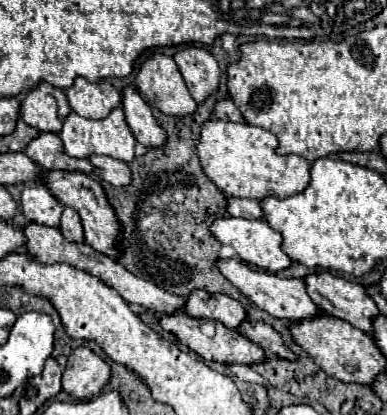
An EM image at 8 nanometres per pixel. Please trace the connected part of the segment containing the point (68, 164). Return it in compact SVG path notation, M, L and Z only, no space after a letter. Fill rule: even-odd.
M41 133L35 137L27 149L25 155L33 159L39 167L45 171L53 169L63 169L63 171L81 171L81 173L91 173L91 163L87 159L73 159L63 151L63 143L57 133Z

